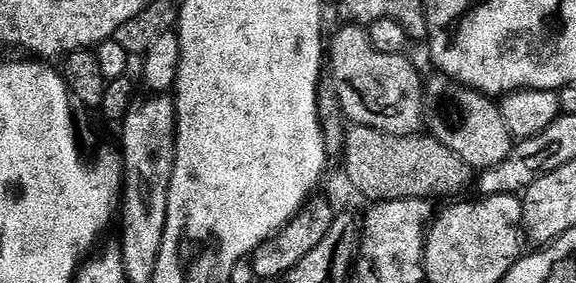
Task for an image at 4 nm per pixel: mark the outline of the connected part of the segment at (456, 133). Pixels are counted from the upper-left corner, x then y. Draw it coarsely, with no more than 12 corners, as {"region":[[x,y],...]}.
{"region":[[442,79],[429,132],[475,171],[510,157],[495,98]]}

